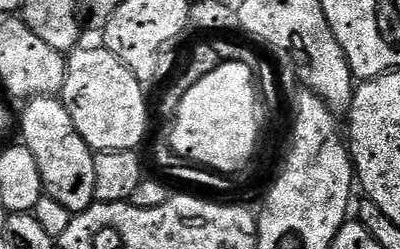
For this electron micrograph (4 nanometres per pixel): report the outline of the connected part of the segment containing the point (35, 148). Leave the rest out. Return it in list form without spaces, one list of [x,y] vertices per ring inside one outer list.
[[[33,96],[27,99],[23,106],[24,111],[20,114],[20,130],[24,133],[22,144],[38,163],[45,195],[58,200],[58,204],[62,204],[62,208],[66,208],[71,214],[78,214],[90,208],[96,202],[96,154],[86,144],[86,140],[78,136],[78,128],[74,128],[70,112],[66,112],[63,102],[56,96]]]

